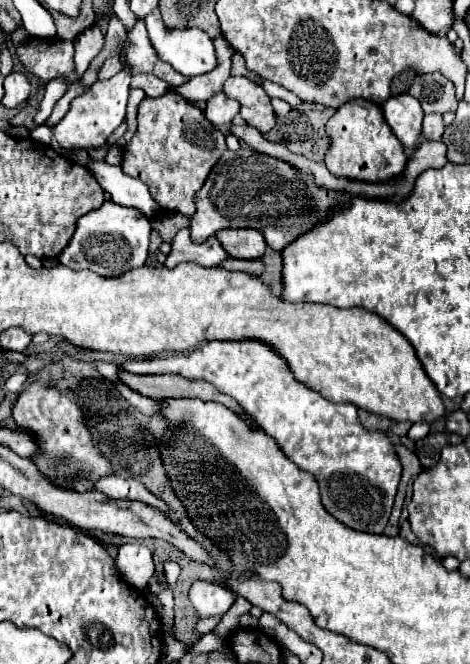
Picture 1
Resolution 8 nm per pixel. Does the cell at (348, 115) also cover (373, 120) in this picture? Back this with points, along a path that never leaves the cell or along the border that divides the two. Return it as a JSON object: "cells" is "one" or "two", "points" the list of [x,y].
{"cells":"one","points":[[368,132],[377,125],[374,120]]}

